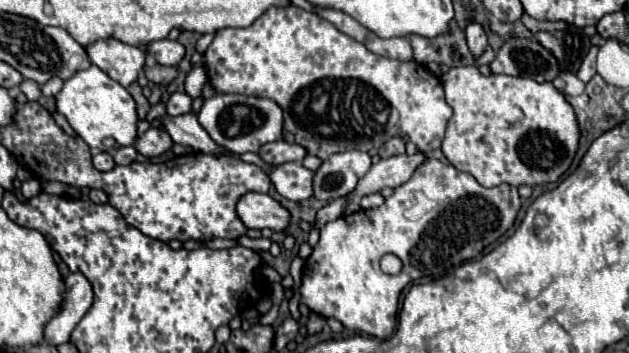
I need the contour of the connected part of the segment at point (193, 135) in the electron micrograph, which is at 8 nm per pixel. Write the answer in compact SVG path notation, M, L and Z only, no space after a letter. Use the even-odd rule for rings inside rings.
M193 113L187 115L179 115L179 117L171 117L171 115L163 115L163 125L167 129L167 133L171 135L171 139L183 147L191 147L195 151L201 153L217 153L217 155L225 155L227 149L217 145L207 131L199 125L197 117Z

